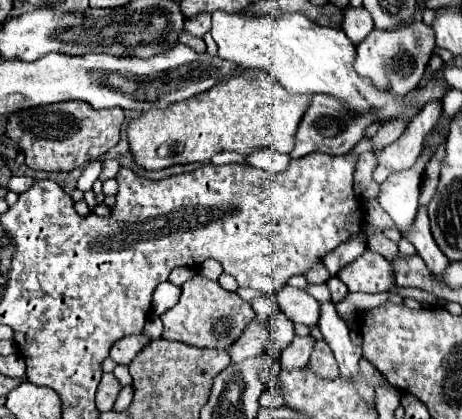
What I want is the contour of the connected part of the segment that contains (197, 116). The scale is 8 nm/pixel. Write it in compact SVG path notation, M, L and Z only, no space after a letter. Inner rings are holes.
M255 70L253 78L229 76L225 82L213 86L205 94L199 94L191 100L177 102L177 104L173 104L173 108L143 112L139 118L131 120L127 126L129 152L133 154L135 164L145 170L161 170L161 168L169 168L173 164L209 162L217 152L223 152L223 150L239 152L239 154L247 156L259 148L271 148L275 152L289 154L295 146L295 132L305 114L305 108L309 106L309 100L311 100L311 96L289 94L265 70L259 70L259 72Z

